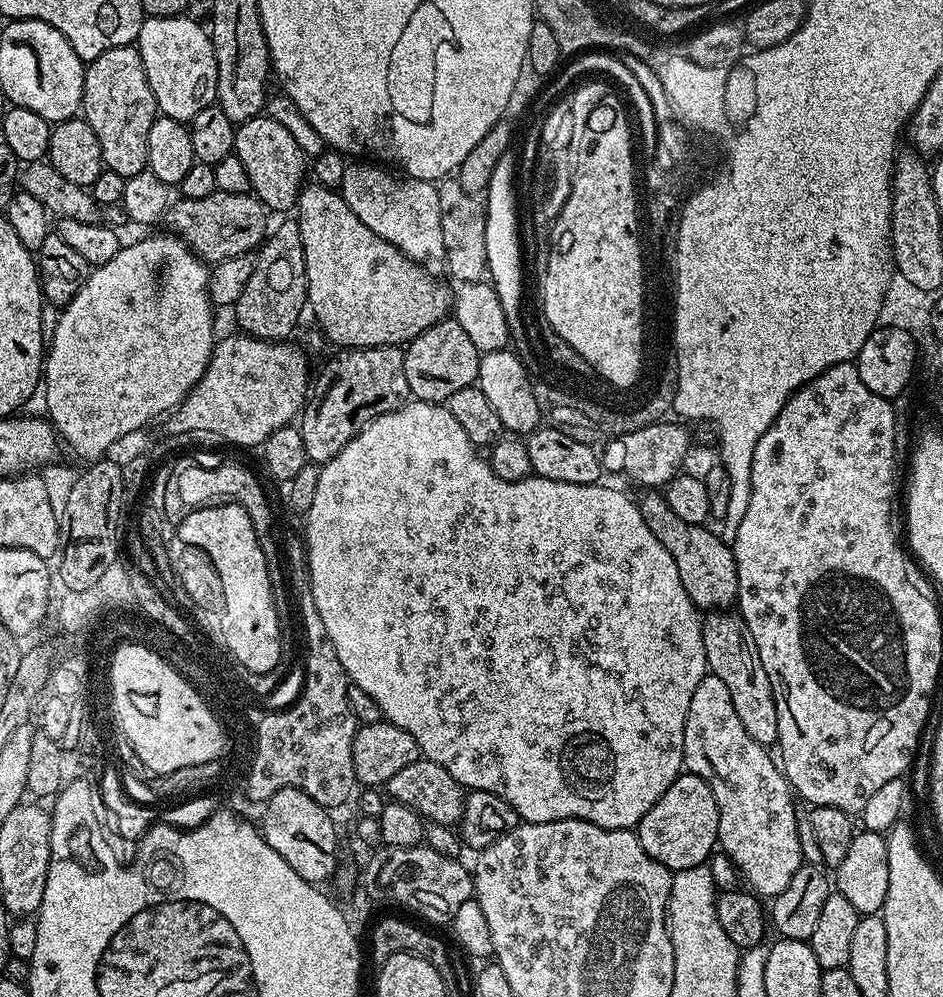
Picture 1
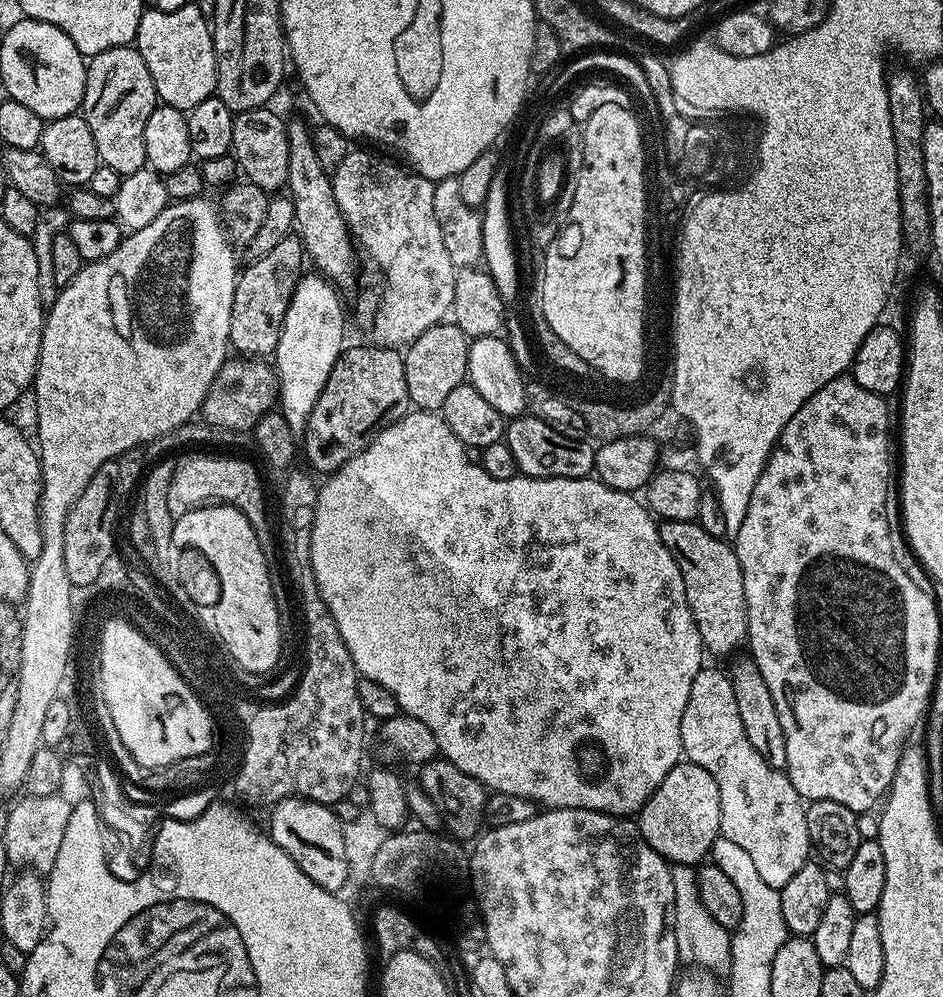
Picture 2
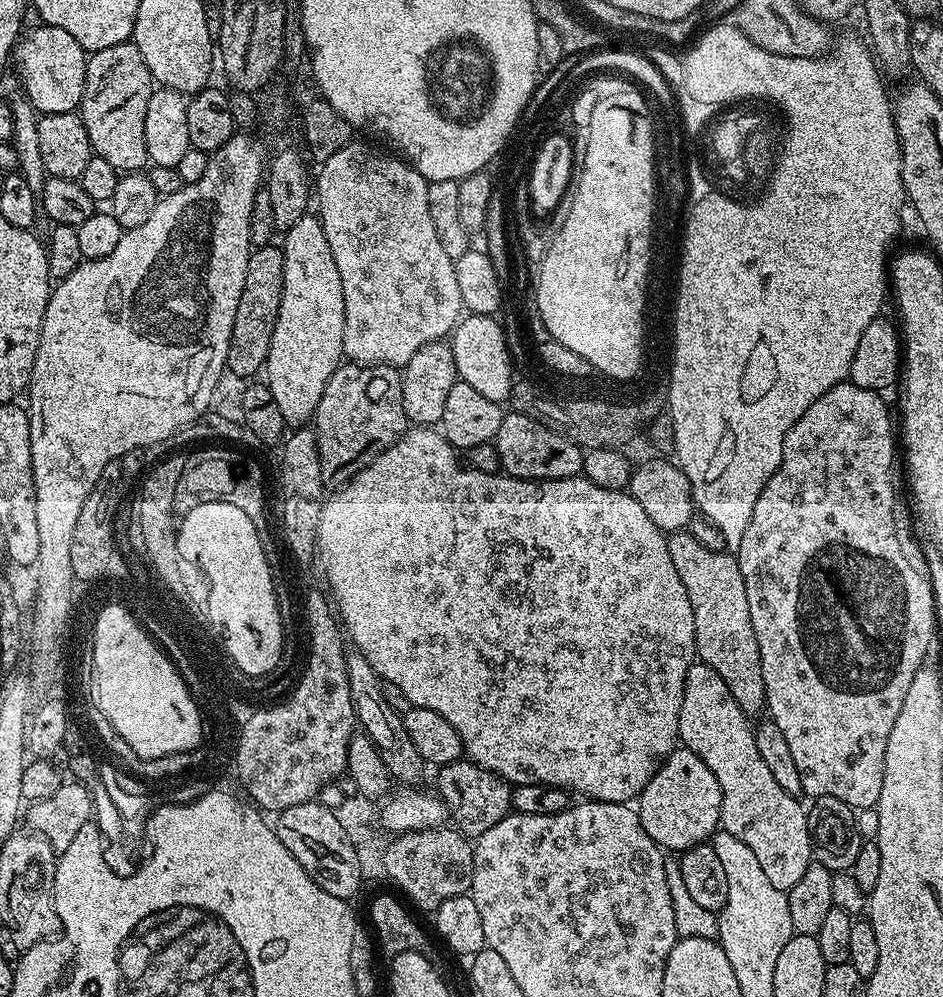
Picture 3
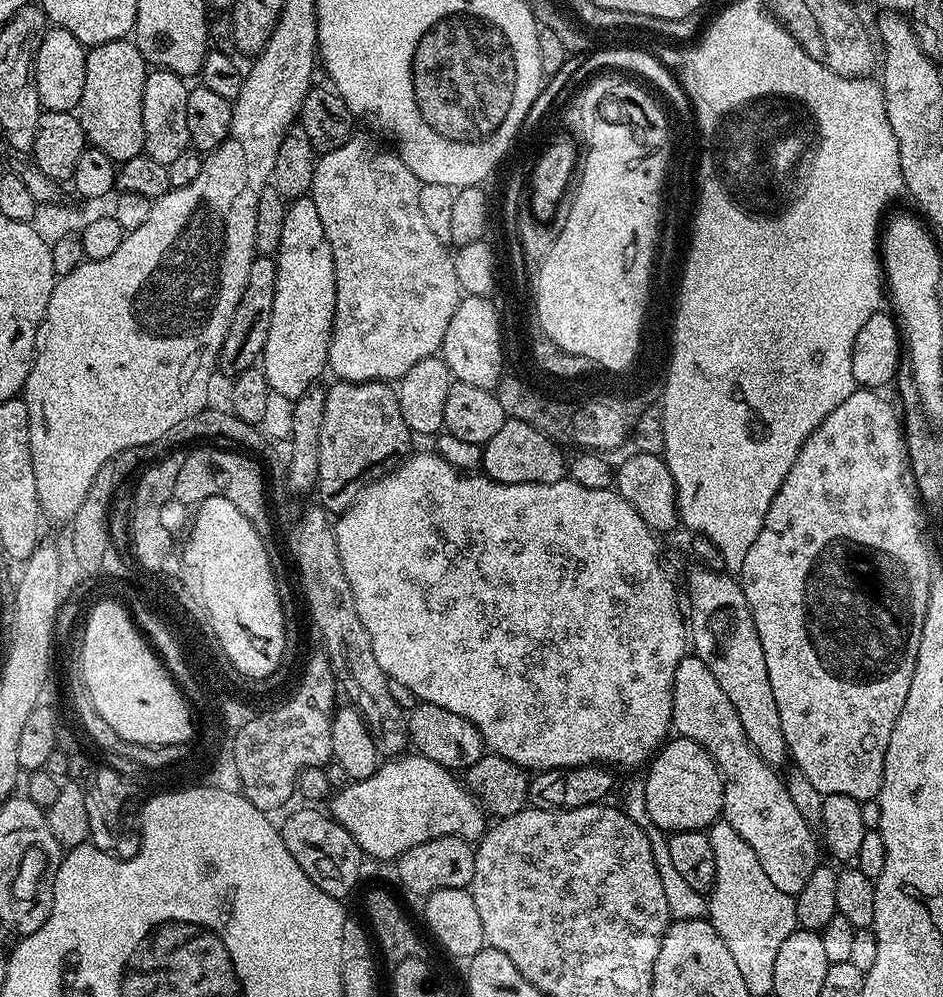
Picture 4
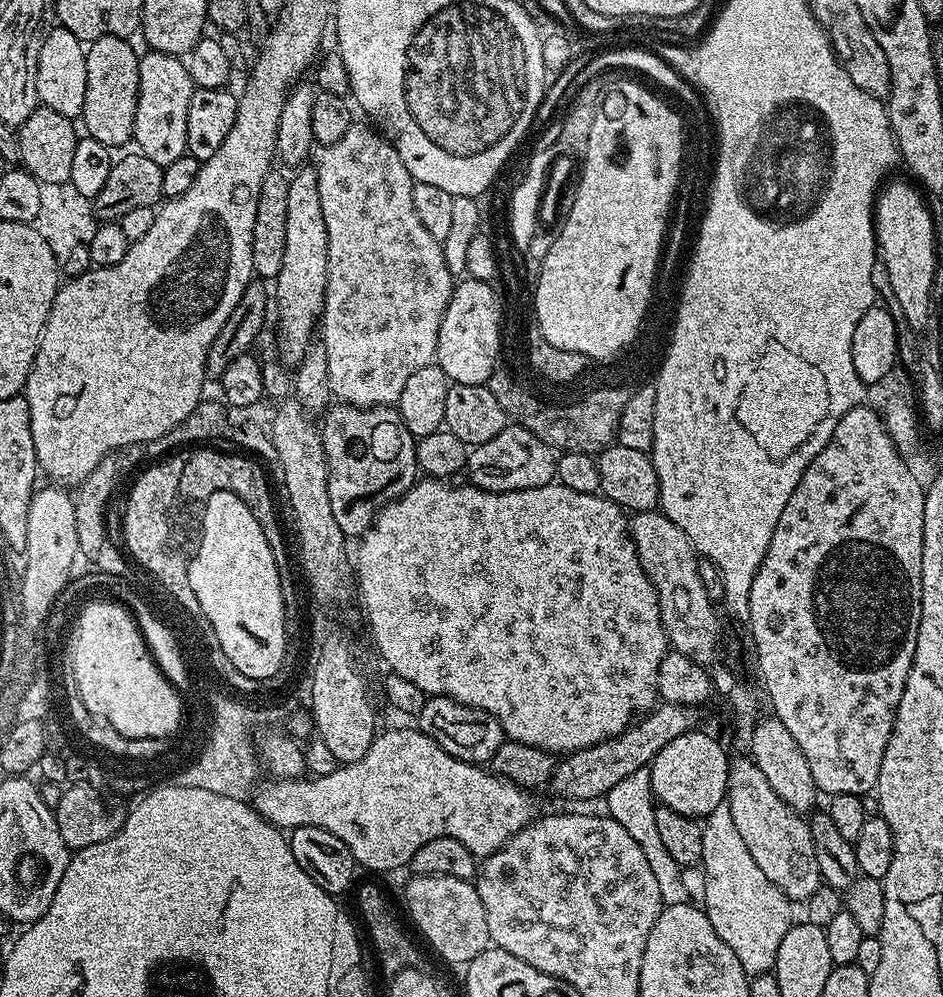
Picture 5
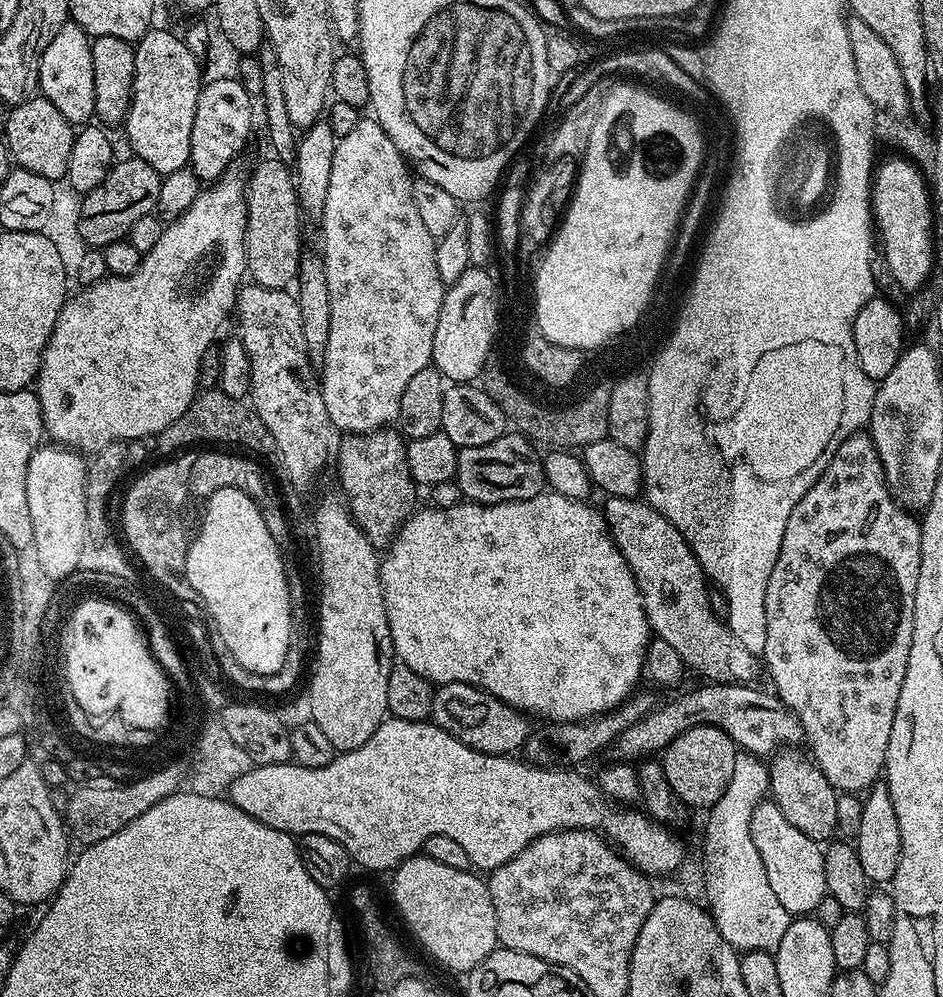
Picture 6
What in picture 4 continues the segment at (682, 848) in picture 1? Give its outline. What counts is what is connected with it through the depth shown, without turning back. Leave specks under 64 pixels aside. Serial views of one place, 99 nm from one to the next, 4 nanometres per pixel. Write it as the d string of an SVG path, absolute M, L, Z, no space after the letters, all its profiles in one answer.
M685 736L669 739L656 753L648 770L648 776L643 777L644 797L652 827L660 828L666 834L703 832L721 819L724 778L716 759L701 744Z

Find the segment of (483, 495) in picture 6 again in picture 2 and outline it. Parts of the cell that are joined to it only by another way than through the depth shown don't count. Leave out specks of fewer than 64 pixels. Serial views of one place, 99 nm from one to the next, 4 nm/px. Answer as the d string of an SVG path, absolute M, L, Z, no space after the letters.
M531 414L507 421L506 443L510 446L510 454L514 454L517 469L526 476L582 480L591 477L596 467L596 448L589 441L568 437L554 425Z

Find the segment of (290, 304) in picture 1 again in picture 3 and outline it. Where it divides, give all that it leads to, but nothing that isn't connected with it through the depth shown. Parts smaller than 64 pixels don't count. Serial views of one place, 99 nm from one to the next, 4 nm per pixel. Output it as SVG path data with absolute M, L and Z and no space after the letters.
M260 246L248 258L246 286L238 302L238 314L232 327L232 345L228 348L227 367L230 371L243 372L246 377L255 377L256 371L268 362L268 351L278 318L278 306L284 289L284 253L279 247Z

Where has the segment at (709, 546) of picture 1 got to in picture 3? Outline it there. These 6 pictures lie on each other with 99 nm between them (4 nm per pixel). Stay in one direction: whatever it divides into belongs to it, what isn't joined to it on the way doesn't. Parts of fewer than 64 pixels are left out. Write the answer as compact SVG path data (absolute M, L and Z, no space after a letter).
M688 530L671 533L668 549L674 561L674 570L678 570L682 586L686 586L690 610L694 610L699 663L710 666L710 670L726 682L726 690L734 694L734 702L738 702L740 709L749 718L756 718L766 708L766 682L762 676L762 658L750 620L750 602L746 600L746 582L742 582L739 559L728 550L709 550Z

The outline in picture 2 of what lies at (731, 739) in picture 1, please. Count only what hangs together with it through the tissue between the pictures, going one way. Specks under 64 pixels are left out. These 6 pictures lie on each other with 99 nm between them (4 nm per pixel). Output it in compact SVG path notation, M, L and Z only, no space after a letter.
M701 668L698 678L694 678L694 686L690 686L690 702L686 702L686 714L682 714L682 746L683 755L689 761L714 778L718 782L718 798L720 799L720 836L730 838L737 846L742 846L746 854L754 861L758 875L769 886L784 888L802 866L809 863L810 845L806 830L805 801L801 800L798 790L790 782L790 778L781 769L771 768L750 746L750 738L746 738L746 730L742 726L742 718L738 718L738 702L734 702L734 686L731 675L727 671L719 672L716 668Z

